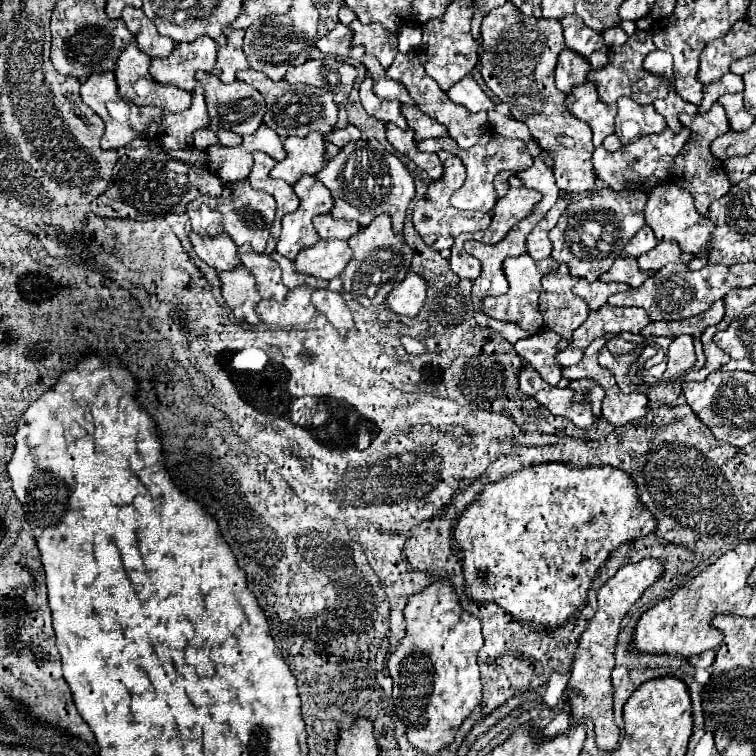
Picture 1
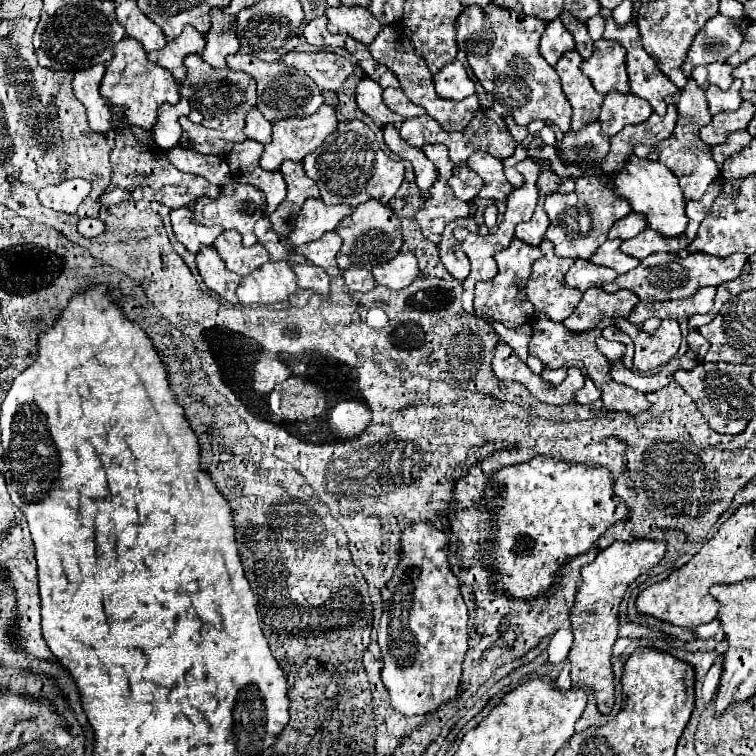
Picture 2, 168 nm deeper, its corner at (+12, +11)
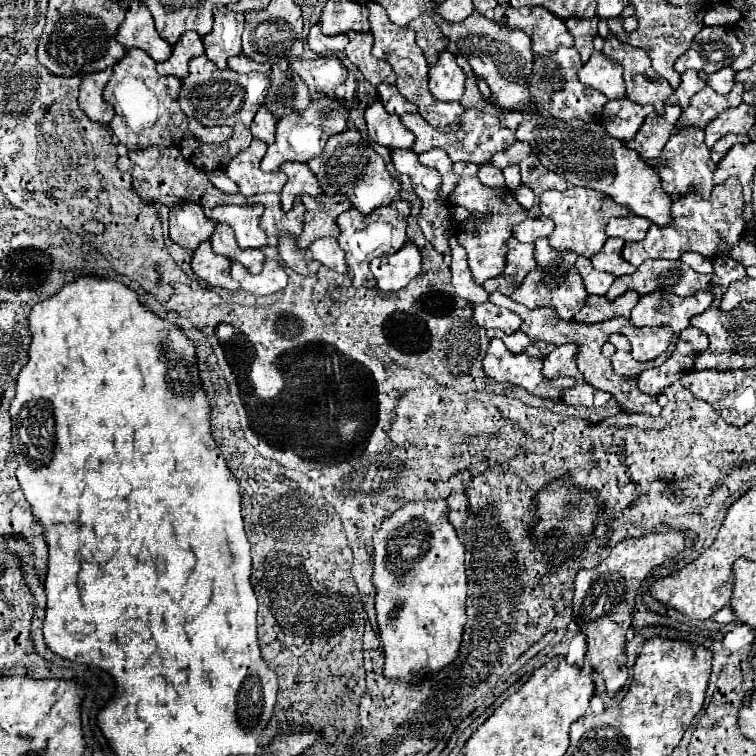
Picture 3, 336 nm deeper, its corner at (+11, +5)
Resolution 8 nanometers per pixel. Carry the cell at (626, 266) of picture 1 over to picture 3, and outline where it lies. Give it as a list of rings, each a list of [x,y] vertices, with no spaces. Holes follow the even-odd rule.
[[[607,238],[607,242],[603,244],[603,248],[591,258],[593,268],[595,270],[603,270],[603,272],[611,272],[615,276],[625,276],[625,274],[633,274],[635,266],[625,262],[625,258],[621,256],[623,250],[623,240],[621,238]]]

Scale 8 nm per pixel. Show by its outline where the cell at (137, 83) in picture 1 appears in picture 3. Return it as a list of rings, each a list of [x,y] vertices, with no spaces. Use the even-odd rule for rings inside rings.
[[[137,48],[127,50],[123,60],[113,66],[103,98],[115,108],[115,118],[109,122],[109,128],[119,144],[125,144],[129,150],[145,150],[149,146],[179,146],[187,132],[203,144],[221,144],[231,138],[233,128],[229,126],[205,128],[197,120],[189,120],[177,102],[181,80],[177,76],[157,74],[155,66],[155,60]]]

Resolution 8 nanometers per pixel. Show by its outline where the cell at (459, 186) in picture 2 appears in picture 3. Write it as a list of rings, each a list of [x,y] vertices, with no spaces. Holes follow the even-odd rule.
[[[457,162],[453,164],[455,174],[459,174],[459,182],[455,190],[449,194],[449,202],[452,206],[463,206],[467,210],[477,210],[479,214],[487,214],[489,218],[481,220],[477,216],[461,222],[457,226],[457,242],[467,250],[467,262],[473,272],[473,278],[477,284],[483,284],[485,280],[499,276],[505,270],[505,242],[511,238],[511,230],[515,224],[523,222],[527,218],[527,212],[523,206],[513,198],[509,188],[489,188],[479,178],[479,166],[471,162]]]

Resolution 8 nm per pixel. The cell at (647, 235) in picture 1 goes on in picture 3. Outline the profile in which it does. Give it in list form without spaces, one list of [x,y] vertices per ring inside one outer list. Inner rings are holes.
[[[627,214],[625,218],[611,218],[607,222],[607,236],[611,238],[623,238],[623,240],[633,240],[639,242],[645,238],[647,228],[651,226],[651,222],[647,218],[635,216],[635,214]]]

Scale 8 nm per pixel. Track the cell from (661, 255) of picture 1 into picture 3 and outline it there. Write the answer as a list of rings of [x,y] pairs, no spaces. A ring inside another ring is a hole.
[[[727,178],[727,182],[713,186],[713,192],[709,198],[703,198],[695,192],[687,192],[685,196],[679,196],[673,200],[671,206],[671,224],[669,226],[657,226],[653,224],[641,242],[625,242],[623,258],[631,262],[633,266],[639,266],[647,258],[667,258],[667,260],[679,260],[683,252],[699,252],[705,258],[715,258],[719,254],[725,254],[731,246],[735,246],[745,230],[745,222],[741,218],[743,212],[743,196],[741,196],[741,184],[737,178]]]

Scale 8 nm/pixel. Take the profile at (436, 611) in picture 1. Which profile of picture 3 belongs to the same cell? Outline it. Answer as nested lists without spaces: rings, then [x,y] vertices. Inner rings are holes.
[[[415,500],[405,504],[403,508],[395,510],[391,516],[387,516],[381,522],[381,528],[373,536],[373,584],[375,584],[375,612],[377,612],[377,624],[381,634],[381,644],[385,652],[385,676],[387,678],[405,678],[411,680],[411,674],[421,674],[429,670],[441,670],[441,666],[447,666],[457,658],[457,650],[463,636],[465,626],[465,596],[467,596],[467,576],[465,576],[465,546],[457,538],[457,532],[453,524],[447,518],[447,502],[445,500]]]

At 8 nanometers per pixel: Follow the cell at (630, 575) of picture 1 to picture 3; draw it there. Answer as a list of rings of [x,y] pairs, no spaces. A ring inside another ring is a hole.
[[[677,530],[651,532],[641,538],[625,538],[611,554],[595,568],[579,570],[575,578],[573,616],[587,636],[587,660],[603,676],[607,694],[615,696],[627,682],[627,654],[625,654],[625,632],[631,626],[637,588],[649,576],[649,572],[673,558],[685,548],[685,534]]]

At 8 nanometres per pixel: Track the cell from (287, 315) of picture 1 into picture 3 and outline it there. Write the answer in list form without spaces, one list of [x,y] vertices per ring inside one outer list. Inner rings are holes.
[[[265,258],[263,270],[259,274],[251,274],[245,266],[239,262],[231,264],[231,276],[241,284],[243,290],[255,294],[255,296],[267,296],[283,290],[287,286],[287,272],[285,268],[271,258]]]

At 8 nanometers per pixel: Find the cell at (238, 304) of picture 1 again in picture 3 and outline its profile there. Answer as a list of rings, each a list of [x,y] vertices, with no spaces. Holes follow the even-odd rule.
[[[203,242],[197,248],[197,252],[193,252],[191,266],[193,266],[193,272],[199,278],[203,278],[205,282],[209,282],[211,286],[221,286],[221,288],[227,288],[231,292],[235,292],[239,288],[237,280],[233,280],[231,274],[229,274],[231,260],[227,256],[215,254],[211,250],[209,242]]]

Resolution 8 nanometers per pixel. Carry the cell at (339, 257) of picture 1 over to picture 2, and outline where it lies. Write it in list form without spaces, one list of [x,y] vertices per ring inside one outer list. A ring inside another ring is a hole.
[[[328,232],[328,234],[324,234],[322,238],[318,238],[314,242],[296,246],[294,252],[300,254],[300,256],[304,256],[308,262],[324,268],[326,272],[334,270],[334,274],[336,274],[338,272],[336,254],[338,254],[340,246],[342,246],[342,238],[336,232]]]

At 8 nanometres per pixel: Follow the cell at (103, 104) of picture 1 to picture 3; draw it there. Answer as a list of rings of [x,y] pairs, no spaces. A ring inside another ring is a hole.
[[[105,68],[105,70],[99,70],[99,72],[93,72],[93,74],[87,74],[83,78],[83,84],[81,84],[81,92],[79,92],[79,106],[81,110],[95,122],[103,122],[103,124],[109,124],[115,110],[113,106],[109,106],[105,100],[103,100],[103,88],[105,84],[109,82],[109,76],[111,76],[111,68]]]

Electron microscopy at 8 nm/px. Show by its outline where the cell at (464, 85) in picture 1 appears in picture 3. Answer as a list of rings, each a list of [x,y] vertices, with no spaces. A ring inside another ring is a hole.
[[[447,50],[439,52],[437,62],[429,66],[429,92],[443,102],[457,102],[465,92],[465,74]]]

